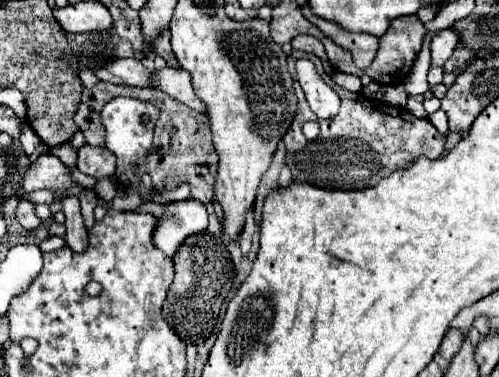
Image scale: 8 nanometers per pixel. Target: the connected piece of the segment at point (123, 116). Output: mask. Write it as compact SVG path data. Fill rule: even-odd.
M113 98L111 102L105 104L105 108L101 112L101 120L103 120L103 126L107 130L107 148L117 156L115 178L119 180L119 184L123 188L139 190L145 200L151 200L153 196L161 194L159 190L151 190L151 178L149 176L137 174L137 166L145 162L145 156L151 148L151 138L153 138L153 128L155 128L157 116L159 116L159 110L155 106L151 106L149 102L135 100L135 98ZM143 114L149 116L147 124L139 120Z

